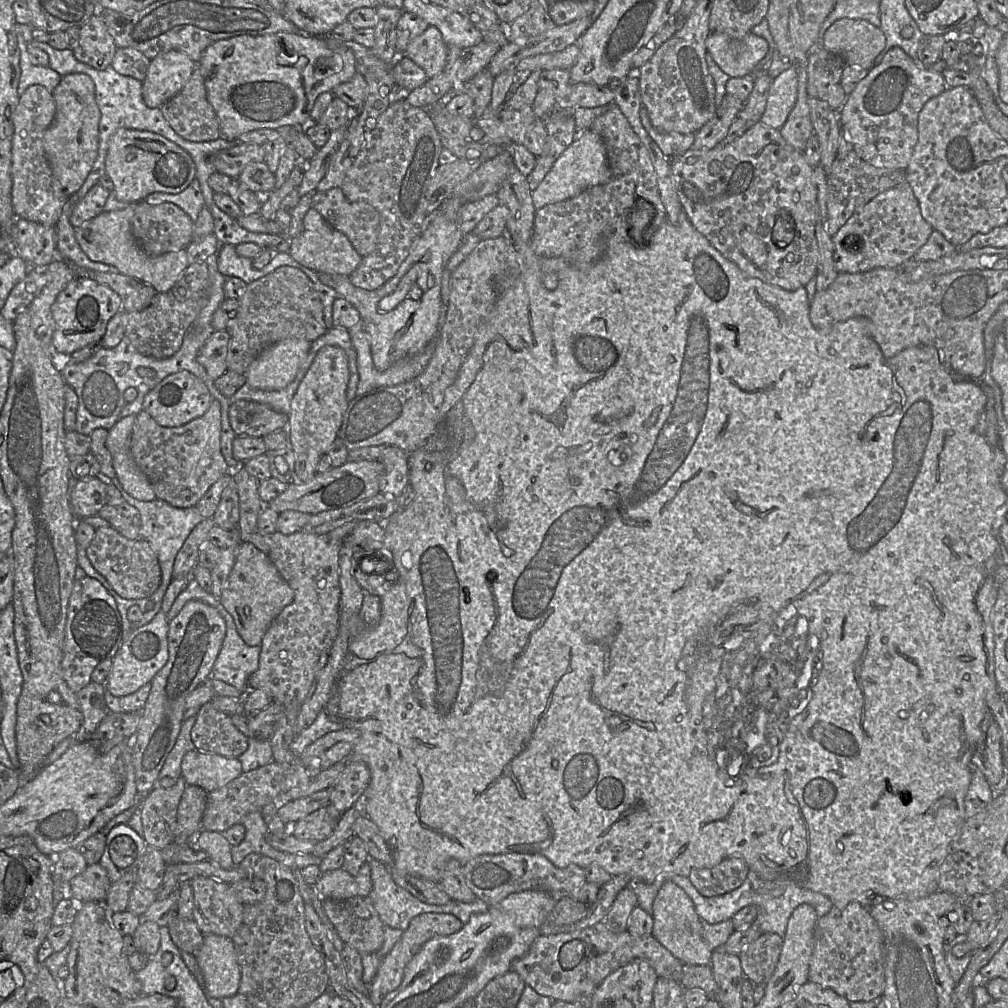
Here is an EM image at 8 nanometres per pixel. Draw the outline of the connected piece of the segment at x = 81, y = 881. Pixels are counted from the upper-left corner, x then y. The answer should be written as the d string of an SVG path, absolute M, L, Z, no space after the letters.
M99 862L88 865L69 882L68 889L71 895L69 899L78 904L90 901L103 904L110 885L107 872Z

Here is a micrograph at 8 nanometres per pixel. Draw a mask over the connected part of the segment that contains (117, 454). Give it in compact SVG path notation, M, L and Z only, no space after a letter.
M136 415L119 419L108 430L106 447L112 457L116 478L122 488L133 498L140 501L153 501L155 492L140 468L135 463L131 450L131 435Z

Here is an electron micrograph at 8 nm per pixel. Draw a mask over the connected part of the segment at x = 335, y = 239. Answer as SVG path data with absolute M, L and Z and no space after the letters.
M314 208L303 218L302 232L289 239L289 254L302 266L316 273L341 274L349 276L361 263L362 256L355 250L348 238L335 230Z

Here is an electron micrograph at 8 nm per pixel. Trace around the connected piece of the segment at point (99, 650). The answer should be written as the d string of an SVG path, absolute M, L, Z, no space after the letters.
M89 576L75 580L67 608L62 677L68 687L77 693L91 680L95 667L108 658L114 658L123 643L123 624L114 598L102 584Z

